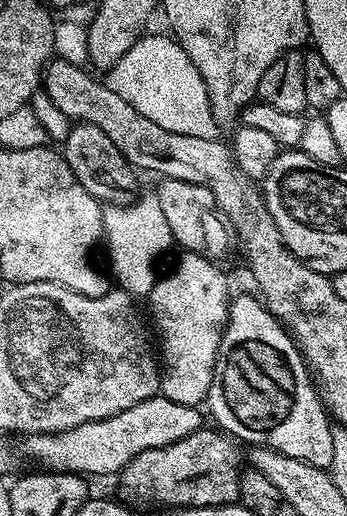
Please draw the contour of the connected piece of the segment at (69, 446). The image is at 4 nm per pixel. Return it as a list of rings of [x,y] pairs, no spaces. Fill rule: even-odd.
[[[157,396],[150,400],[142,400],[142,404],[134,404],[126,412],[118,412],[114,416],[106,416],[97,422],[78,424],[78,428],[70,428],[57,434],[30,434],[23,439],[28,454],[41,467],[50,470],[62,470],[70,474],[89,476],[88,474],[119,475],[134,456],[146,452],[150,448],[162,448],[166,444],[174,444],[182,440],[182,436],[190,436],[190,432],[201,429],[201,411],[194,406],[174,404],[174,400]]]

